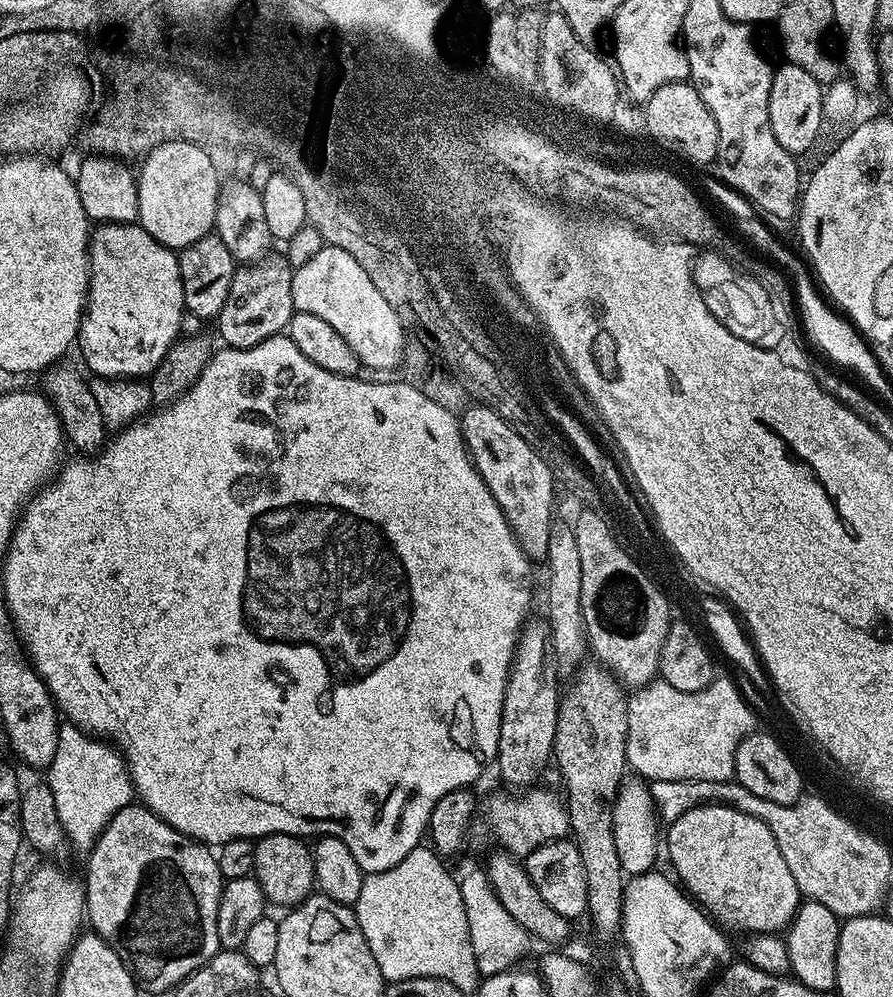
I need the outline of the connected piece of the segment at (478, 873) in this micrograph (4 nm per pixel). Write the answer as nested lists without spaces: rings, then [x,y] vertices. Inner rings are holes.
[[[485,869],[470,871],[459,881],[463,906],[466,907],[467,925],[470,926],[471,945],[474,947],[475,961],[481,977],[496,976],[509,971],[532,944],[531,937],[524,927],[519,926],[509,913],[489,882]]]

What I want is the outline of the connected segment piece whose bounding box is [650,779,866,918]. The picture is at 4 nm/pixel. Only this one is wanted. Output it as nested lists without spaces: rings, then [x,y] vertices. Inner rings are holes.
[[[735,779],[728,781],[658,781],[650,784],[652,798],[656,805],[656,815],[665,825],[673,824],[682,814],[707,804],[724,804],[728,808],[737,808],[740,812],[758,818],[774,834],[774,842],[778,842],[778,850],[782,850],[782,858],[786,858],[786,866],[790,866],[790,874],[794,874],[794,882],[798,886],[801,897],[805,901],[813,900],[826,910],[830,910],[837,918],[862,916],[862,902],[866,896],[866,866],[858,870],[858,864],[848,864],[850,858],[842,856],[814,856],[814,832],[802,828],[802,798],[794,804],[770,802],[770,798],[758,798],[758,794],[750,794],[746,786],[737,784]]]

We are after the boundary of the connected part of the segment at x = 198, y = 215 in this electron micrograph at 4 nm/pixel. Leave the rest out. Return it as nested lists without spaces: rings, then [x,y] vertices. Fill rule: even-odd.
[[[174,139],[164,141],[152,152],[143,157],[138,168],[138,223],[160,244],[173,250],[183,250],[209,235],[216,226],[216,202],[222,187],[222,178],[215,170],[214,160],[198,145],[188,141]]]

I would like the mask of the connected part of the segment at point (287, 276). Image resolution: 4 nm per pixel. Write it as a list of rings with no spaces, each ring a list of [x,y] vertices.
[[[271,254],[249,263],[247,266],[237,267],[236,273],[230,282],[230,294],[222,306],[218,323],[220,323],[220,336],[223,343],[229,348],[253,348],[271,336],[281,335],[291,322],[294,309],[292,306],[292,273],[294,269],[288,265],[283,255]]]

